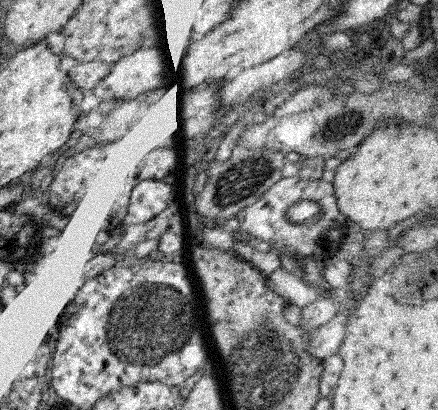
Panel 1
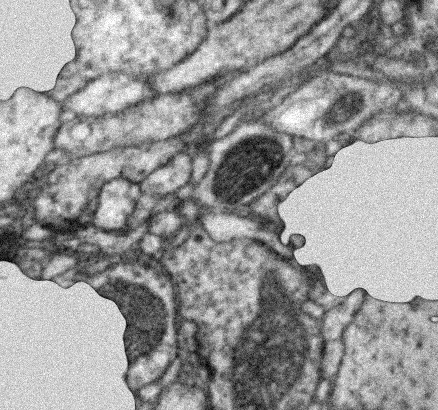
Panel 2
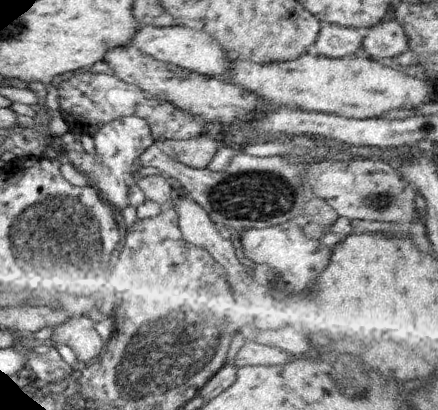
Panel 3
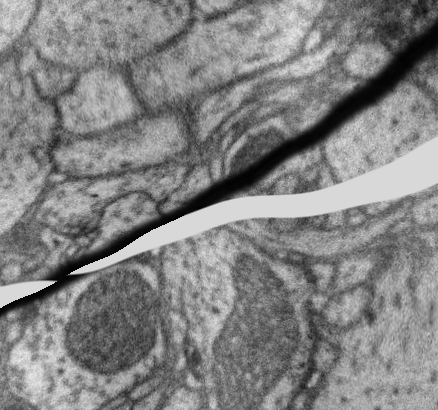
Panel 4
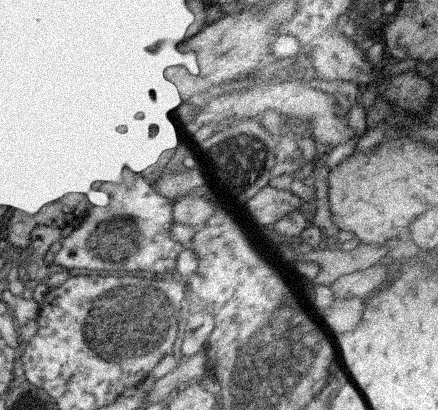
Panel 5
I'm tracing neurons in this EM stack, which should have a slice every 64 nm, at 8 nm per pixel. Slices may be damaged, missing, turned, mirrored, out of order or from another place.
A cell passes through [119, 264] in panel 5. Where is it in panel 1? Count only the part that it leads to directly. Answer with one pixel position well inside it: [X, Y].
[148, 199]

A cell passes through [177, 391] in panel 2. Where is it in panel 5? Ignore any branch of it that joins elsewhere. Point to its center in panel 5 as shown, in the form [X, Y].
[193, 408]

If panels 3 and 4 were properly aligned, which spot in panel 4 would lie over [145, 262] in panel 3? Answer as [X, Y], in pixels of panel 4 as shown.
[186, 266]

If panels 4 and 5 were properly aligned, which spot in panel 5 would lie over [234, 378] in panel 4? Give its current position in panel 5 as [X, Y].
[252, 382]

